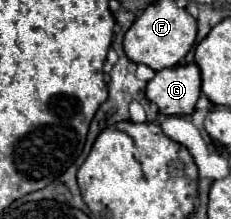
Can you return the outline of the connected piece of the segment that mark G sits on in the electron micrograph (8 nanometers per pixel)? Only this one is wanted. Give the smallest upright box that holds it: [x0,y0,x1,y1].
[147,63,201,115]

